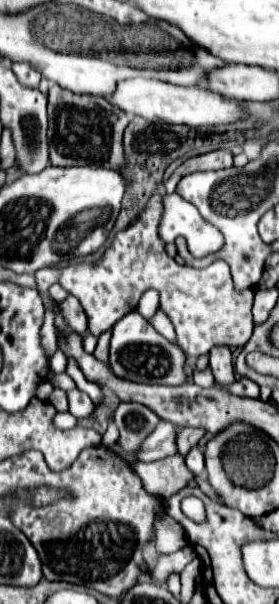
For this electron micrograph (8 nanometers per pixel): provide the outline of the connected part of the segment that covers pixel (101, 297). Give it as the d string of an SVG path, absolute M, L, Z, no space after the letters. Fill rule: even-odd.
M152 192L144 210L120 232L98 260L72 262L60 270L58 284L76 296L88 316L88 332L100 336L110 330L124 314L136 310L140 296L146 290L158 290L160 310L172 320L178 334L178 346L186 352L190 364L214 346L238 348L252 336L252 290L236 290L230 266L224 260L214 260L208 268L196 270L178 266L164 250L164 240L158 234L158 224L164 212L162 194Z

